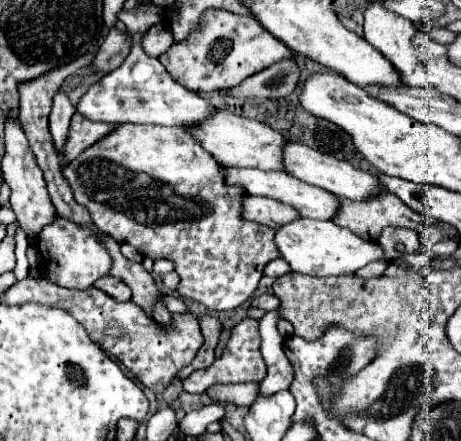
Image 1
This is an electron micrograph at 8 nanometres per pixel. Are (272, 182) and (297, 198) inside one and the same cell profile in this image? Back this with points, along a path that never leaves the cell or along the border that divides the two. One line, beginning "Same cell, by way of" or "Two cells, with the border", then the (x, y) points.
Same cell, by way of (284, 188)

